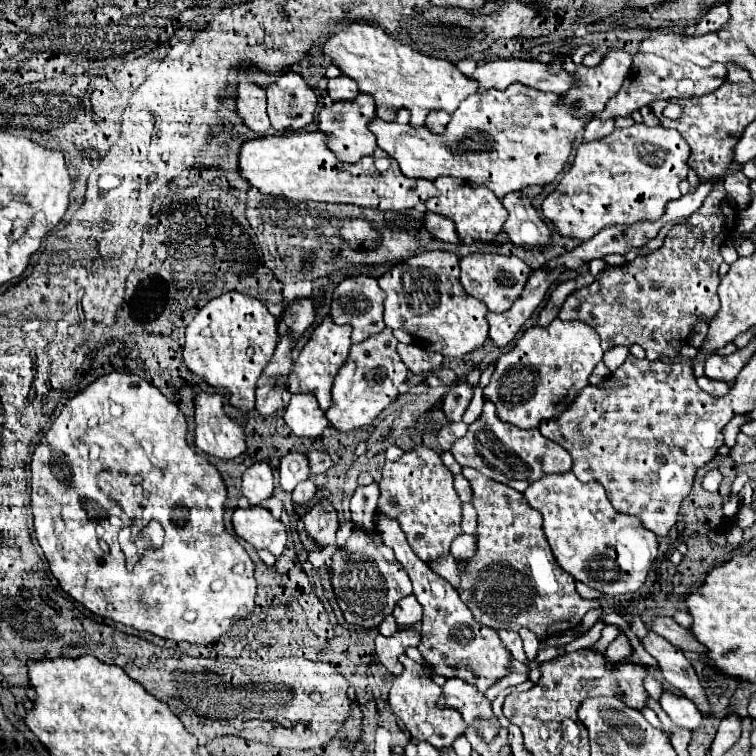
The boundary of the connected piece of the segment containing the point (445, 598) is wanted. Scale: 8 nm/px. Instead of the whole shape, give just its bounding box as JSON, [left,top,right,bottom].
[374,516,512,692]

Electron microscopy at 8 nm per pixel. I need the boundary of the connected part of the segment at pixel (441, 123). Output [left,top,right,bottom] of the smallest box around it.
[426,112,450,132]

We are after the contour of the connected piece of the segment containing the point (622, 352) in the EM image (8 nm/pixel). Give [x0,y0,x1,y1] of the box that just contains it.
[604,346,628,372]

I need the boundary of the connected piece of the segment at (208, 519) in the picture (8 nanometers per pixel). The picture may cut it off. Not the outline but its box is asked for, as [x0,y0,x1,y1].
[30,372,256,644]

